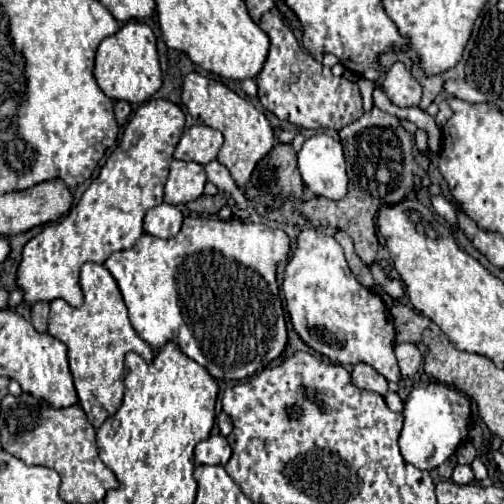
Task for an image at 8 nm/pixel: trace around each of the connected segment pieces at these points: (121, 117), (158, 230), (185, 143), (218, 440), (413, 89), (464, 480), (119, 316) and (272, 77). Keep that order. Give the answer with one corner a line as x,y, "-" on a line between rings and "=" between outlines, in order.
116,102
114,112
116,112
116,122
118,122
120,126
124,126
126,120
128,120
128,116
130,116
130,112
132,112
132,108
130,108
128,102
=
162,202
146,212
144,230
158,238
172,238
180,232
182,220
184,220
184,216
176,206
=
194,124
182,134
174,158
192,160
206,166
208,162
216,160
220,146
222,146
222,134
218,130
206,124
=
216,434
216,436
210,436
196,446
194,460
198,464
220,464
220,466
224,466
228,462
230,454
232,454
232,450
230,450
228,440
222,434
=
394,62
384,74
382,88
396,106
418,106
422,98
422,86
412,78
402,62
=
456,466
454,474
452,474
452,482
456,482
456,484
470,484
470,482
474,482
472,468
470,466
=
86,262
80,270
80,286
84,292
84,304
80,308
74,308
60,298
50,302
48,334
66,344
80,406
86,412
88,422
94,428
100,428
104,420
114,416
122,406
124,356
128,352
138,352
144,360
152,360
154,350
134,332
118,284
104,264
=
272,12
264,14
260,28
270,38
270,52
264,68
254,78
254,82
258,86
258,98
266,110
274,112
280,120
288,120
294,126
310,130
340,130
364,114
358,84
344,76
332,76
330,68
316,62
306,50
300,48
290,28
284,26
278,16
274,16

